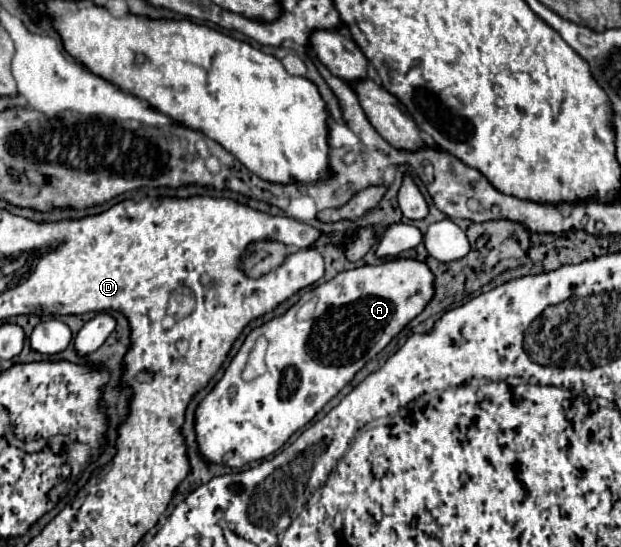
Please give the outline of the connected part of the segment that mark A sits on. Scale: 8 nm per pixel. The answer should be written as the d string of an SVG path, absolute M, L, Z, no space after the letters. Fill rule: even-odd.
M392 258L380 264L366 264L340 272L326 284L318 286L318 304L314 318L298 320L296 306L292 306L284 316L254 328L230 366L226 368L222 380L212 388L212 392L200 402L196 410L196 434L202 456L214 464L226 464L230 468L242 468L254 460L268 458L278 452L284 442L300 428L304 428L326 402L330 402L354 376L356 372L372 360L388 342L412 320L416 318L434 296L434 274L428 264L414 258ZM258 336L268 340L266 372L252 382L242 380L242 370L248 358L248 350L254 348ZM234 388L234 396L228 390Z

